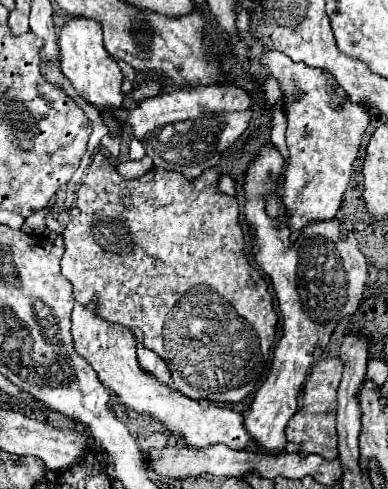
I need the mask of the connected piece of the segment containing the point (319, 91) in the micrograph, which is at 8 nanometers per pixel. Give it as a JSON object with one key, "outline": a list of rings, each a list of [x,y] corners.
{"outline":[[[266,50],[260,56],[260,62],[266,70],[266,74],[274,76],[280,84],[280,90],[284,94],[284,114],[288,120],[288,130],[286,130],[286,144],[288,144],[288,164],[286,164],[286,180],[282,186],[282,204],[286,208],[286,212],[290,214],[290,238],[296,240],[300,230],[314,220],[330,220],[336,216],[336,212],[340,210],[342,204],[342,196],[348,188],[350,176],[352,176],[352,164],[358,156],[360,150],[360,142],[364,136],[364,130],[370,122],[370,112],[368,112],[368,104],[364,102],[352,102],[350,98],[344,100],[340,106],[332,106],[332,96],[328,92],[330,86],[330,78],[326,70],[320,68],[312,68],[306,66],[304,62],[292,62],[288,56],[284,56],[282,52],[272,52]]]}

